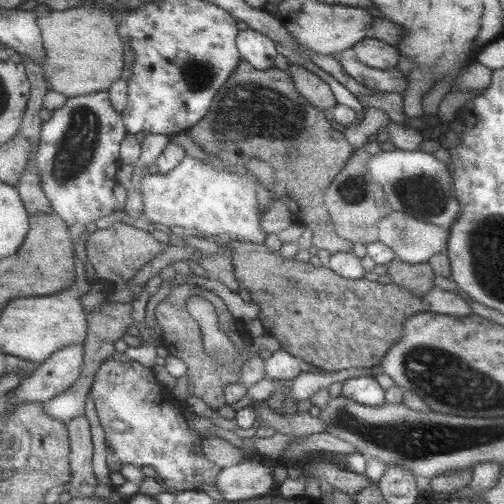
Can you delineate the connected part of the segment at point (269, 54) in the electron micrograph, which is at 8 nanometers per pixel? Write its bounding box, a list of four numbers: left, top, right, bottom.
[238,29,279,70]

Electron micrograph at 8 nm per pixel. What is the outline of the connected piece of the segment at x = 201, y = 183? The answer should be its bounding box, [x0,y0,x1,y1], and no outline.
[141,155,267,244]

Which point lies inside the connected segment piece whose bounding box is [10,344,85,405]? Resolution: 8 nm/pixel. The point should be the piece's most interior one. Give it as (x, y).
(60, 371)

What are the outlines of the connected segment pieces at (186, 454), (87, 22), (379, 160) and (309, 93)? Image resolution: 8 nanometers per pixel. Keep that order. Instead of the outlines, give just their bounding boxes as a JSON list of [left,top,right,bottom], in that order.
[[91,356,223,494],[38,1,125,97],[369,148,464,231],[287,63,338,111]]

